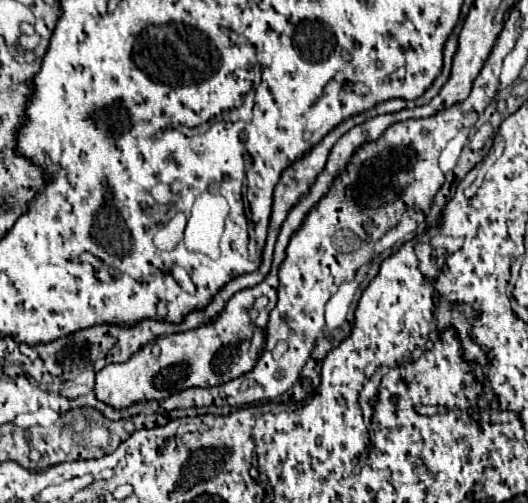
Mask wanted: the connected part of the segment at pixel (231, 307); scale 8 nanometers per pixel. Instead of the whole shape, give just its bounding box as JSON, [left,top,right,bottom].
[96,164,346,408]

